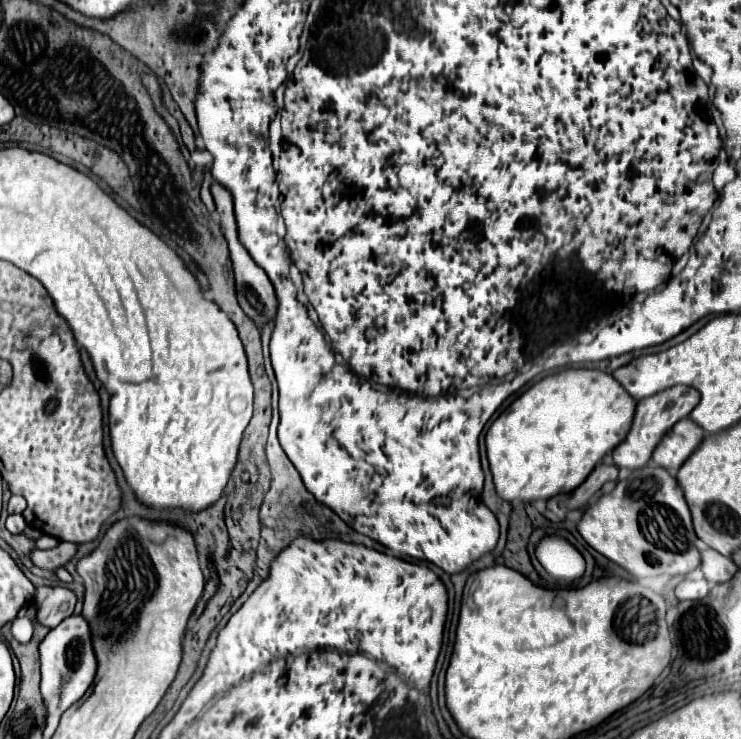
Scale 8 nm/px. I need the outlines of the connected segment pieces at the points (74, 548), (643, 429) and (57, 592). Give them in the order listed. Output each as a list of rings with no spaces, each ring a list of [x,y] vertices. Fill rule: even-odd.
[[[60,542],[60,544],[58,544],[56,548],[52,548],[52,550],[36,550],[36,552],[32,552],[32,560],[34,560],[34,564],[38,564],[40,568],[56,570],[58,566],[64,566],[76,552],[78,552],[78,544]]]
[[[672,386],[664,392],[658,392],[656,396],[648,396],[648,398],[642,398],[638,400],[638,406],[636,406],[636,416],[634,416],[634,424],[632,424],[632,430],[630,434],[626,436],[626,440],[622,444],[616,446],[614,450],[614,464],[616,466],[624,466],[624,468],[642,468],[650,462],[652,458],[652,452],[654,448],[658,446],[658,442],[662,440],[662,436],[682,418],[686,418],[694,408],[696,404],[700,402],[700,394],[698,390],[690,388],[690,386]]]
[[[42,586],[36,588],[36,608],[40,624],[54,628],[64,618],[72,616],[76,606],[76,594],[64,586]]]

